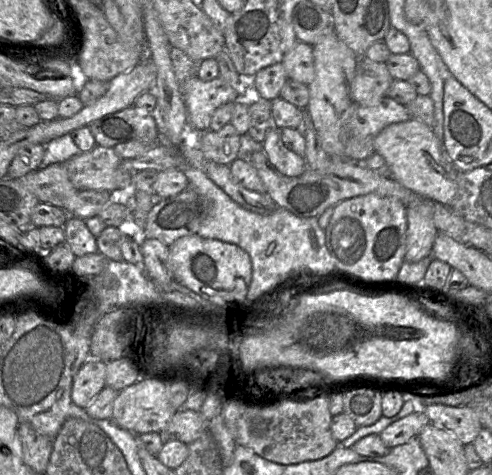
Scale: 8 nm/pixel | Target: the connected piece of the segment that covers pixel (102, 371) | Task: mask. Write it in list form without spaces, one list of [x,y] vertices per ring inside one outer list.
[[[88,359],[76,373],[71,399],[77,406],[85,408],[106,386],[107,363],[101,360]]]

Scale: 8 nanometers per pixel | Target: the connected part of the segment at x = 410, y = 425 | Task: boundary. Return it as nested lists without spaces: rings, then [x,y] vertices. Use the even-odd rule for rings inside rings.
[[[418,410],[390,424],[379,435],[387,447],[393,448],[406,443],[413,436],[418,436],[428,424],[428,417]]]

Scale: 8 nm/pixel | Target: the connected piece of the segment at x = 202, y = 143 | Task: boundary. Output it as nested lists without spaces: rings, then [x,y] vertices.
[[[229,123],[219,131],[207,130],[199,140],[199,148],[208,161],[219,165],[230,165],[238,158],[241,135]]]

